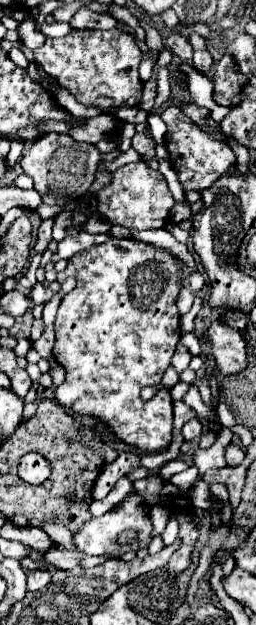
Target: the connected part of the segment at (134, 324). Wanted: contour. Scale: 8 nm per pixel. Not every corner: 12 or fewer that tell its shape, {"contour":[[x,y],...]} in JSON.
{"contour":[[137,240],[67,260],[55,402],[139,452],[171,444],[161,384],[181,262]]}

